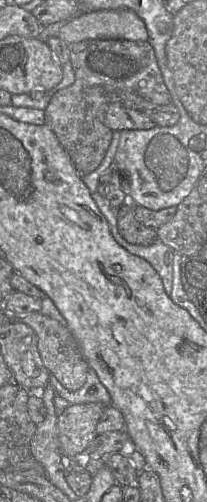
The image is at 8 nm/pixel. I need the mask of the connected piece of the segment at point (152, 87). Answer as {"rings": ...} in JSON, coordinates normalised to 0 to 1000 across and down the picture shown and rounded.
{"rings":[[[454,78],[329,90],[362,161],[256,189],[213,219],[213,247],[266,265],[396,355],[478,333],[531,291],[546,259],[498,247],[522,207],[570,203],[696,221],[821,207],[831,197],[715,80]]]}

